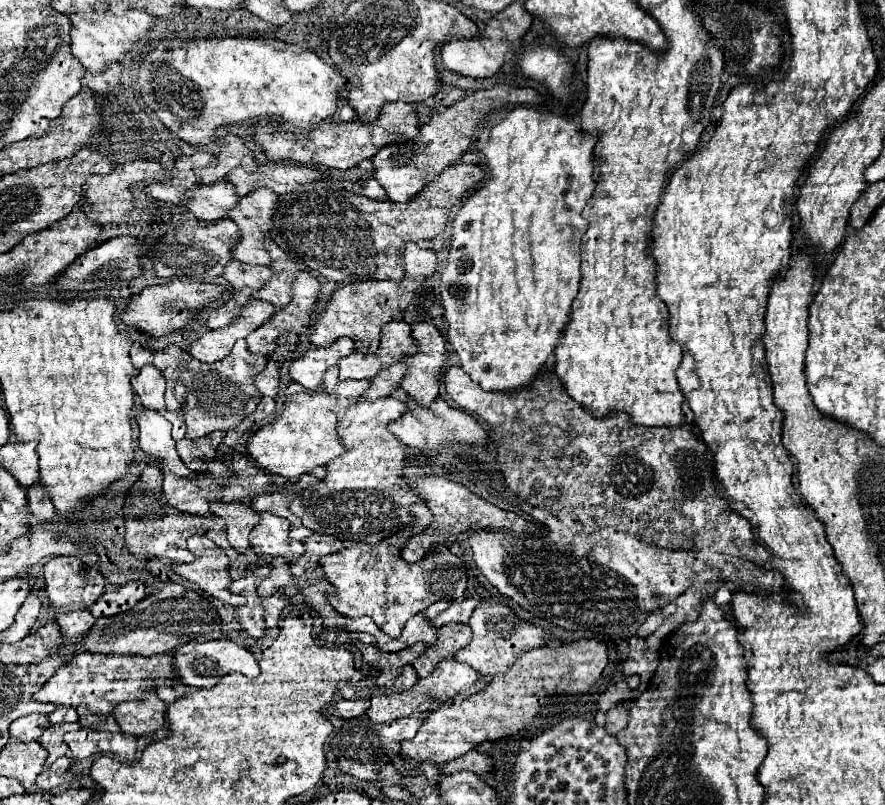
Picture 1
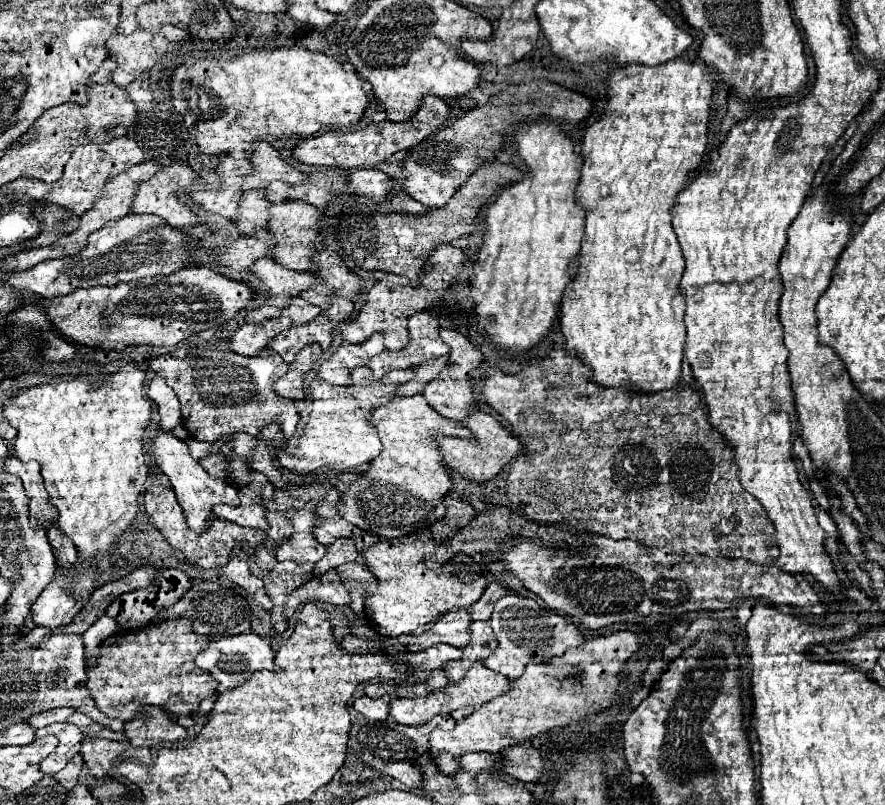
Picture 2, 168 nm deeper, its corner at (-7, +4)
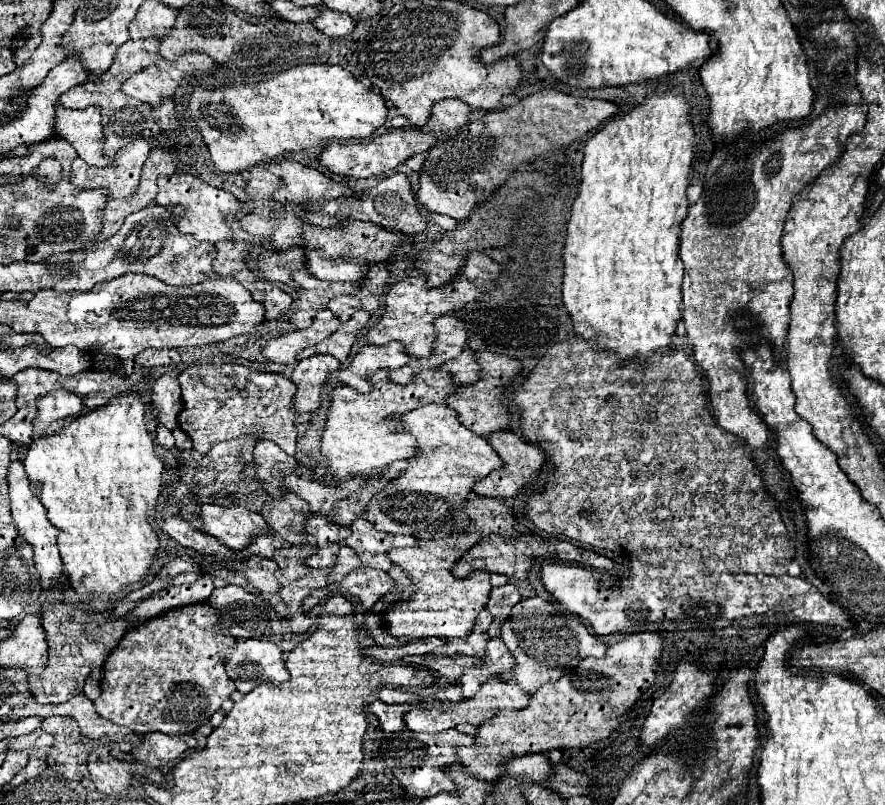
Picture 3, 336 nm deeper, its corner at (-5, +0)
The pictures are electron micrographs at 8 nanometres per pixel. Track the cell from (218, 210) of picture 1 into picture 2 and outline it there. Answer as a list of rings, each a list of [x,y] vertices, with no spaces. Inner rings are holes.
[[[251,189],[241,195],[237,215],[233,219],[235,227],[241,233],[253,233],[253,229],[267,227],[267,207],[269,201],[263,195],[263,189]]]

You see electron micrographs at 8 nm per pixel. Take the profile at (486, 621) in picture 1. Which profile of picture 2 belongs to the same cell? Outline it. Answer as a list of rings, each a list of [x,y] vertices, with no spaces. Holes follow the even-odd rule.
[[[507,593],[495,603],[489,623],[497,637],[497,649],[483,659],[483,663],[511,681],[523,675],[527,663],[549,663],[553,657],[561,657],[569,647],[581,645],[581,631],[577,623],[517,593]]]

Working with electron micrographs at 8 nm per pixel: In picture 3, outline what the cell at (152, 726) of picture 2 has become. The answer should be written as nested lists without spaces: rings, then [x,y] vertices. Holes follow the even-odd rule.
[[[149,733],[143,737],[143,743],[131,751],[135,761],[159,769],[169,761],[181,758],[187,749],[197,745],[193,735],[165,735],[165,733]]]

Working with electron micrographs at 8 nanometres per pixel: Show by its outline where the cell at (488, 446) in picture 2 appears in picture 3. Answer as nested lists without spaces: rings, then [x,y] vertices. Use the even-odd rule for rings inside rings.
[[[499,431],[499,433],[493,433],[487,437],[489,443],[495,447],[497,453],[501,453],[501,457],[505,459],[505,467],[497,473],[489,473],[485,479],[481,479],[477,485],[475,485],[475,493],[477,495],[483,495],[483,497],[515,497],[521,489],[525,489],[529,483],[533,483],[539,475],[539,471],[543,469],[545,465],[545,455],[541,453],[541,449],[533,443],[527,443],[523,441],[521,437],[517,437],[515,433],[511,431]]]

